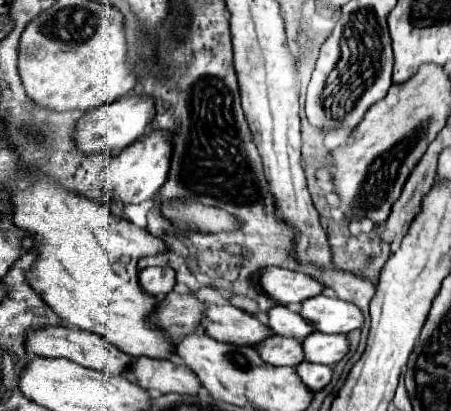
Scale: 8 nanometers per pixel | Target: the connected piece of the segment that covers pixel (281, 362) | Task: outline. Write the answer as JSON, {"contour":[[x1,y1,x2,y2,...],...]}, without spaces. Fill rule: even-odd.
{"contour":[[269,336,261,340,255,350,263,358,263,362,273,366,297,366,303,360,303,348,301,342,295,342,291,338,279,338]]}

